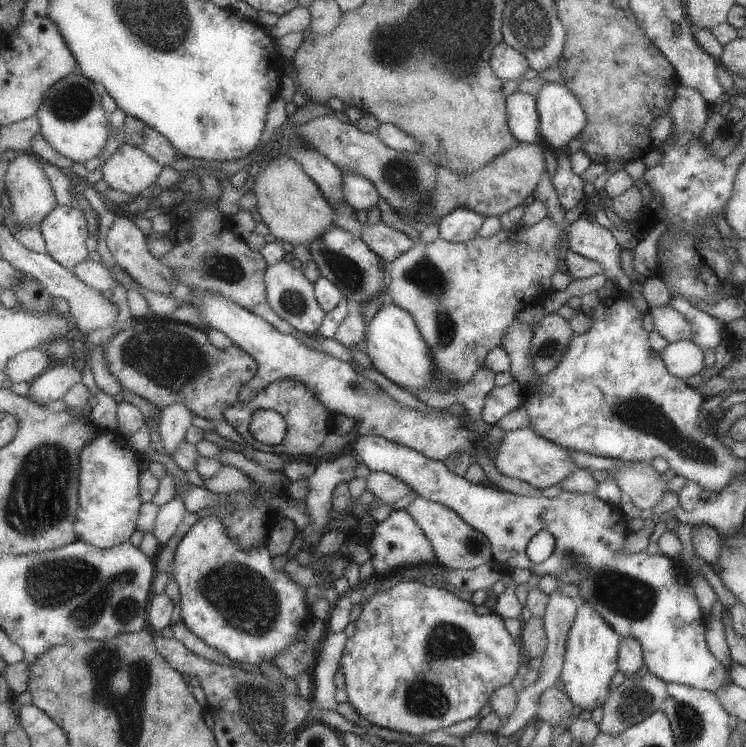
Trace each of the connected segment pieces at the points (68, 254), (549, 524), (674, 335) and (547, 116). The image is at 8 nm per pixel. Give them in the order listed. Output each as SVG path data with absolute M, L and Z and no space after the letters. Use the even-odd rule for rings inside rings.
M70 205L59 206L41 226L49 254L69 270L95 256L88 250L88 224L88 216Z
M337 416L333 422L333 431L342 436L351 436L352 445L359 458L373 472L388 472L407 484L419 494L440 504L447 505L462 517L475 530L481 531L492 543L494 560L503 565L507 571L526 568L540 576L554 576L561 584L576 584L578 596L583 602L592 604L592 608L612 626L614 632L622 637L634 638L640 642L643 655L643 671L656 676L664 683L677 683L700 688L701 690L719 691L726 686L728 678L726 668L714 658L706 644L706 618L689 584L689 570L680 559L670 559L663 554L648 554L646 550L638 554L626 554L622 544L626 539L626 518L617 506L604 503L595 493L563 491L556 498L544 496L522 496L503 489L484 484L472 484L464 476L448 471L445 462L433 460L424 452L400 444L379 435L361 435L358 422L350 416ZM538 532L550 532L554 536L554 552L543 562L532 562L526 556L526 546Z
M670 305L653 307L650 314L652 315L654 331L668 340L668 343L690 341L690 336L692 336L690 322Z
M546 81L535 98L541 138L556 152L566 151L570 141L586 126L587 117L582 106L562 82Z

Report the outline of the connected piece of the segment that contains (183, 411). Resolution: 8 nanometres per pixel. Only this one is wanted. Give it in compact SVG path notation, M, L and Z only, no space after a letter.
M172 404L161 413L159 432L162 444L169 456L173 457L178 448L187 441L186 434L192 428L192 410L186 404Z

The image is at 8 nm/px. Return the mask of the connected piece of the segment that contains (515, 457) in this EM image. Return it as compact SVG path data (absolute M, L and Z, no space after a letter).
M530 428L506 432L493 461L496 469L503 475L520 479L538 489L557 485L576 470L568 449L542 436L538 437Z

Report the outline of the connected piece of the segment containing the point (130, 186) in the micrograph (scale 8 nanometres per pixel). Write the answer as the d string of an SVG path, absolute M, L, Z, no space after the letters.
M129 143L117 150L104 166L104 180L110 188L137 197L150 188L158 176L162 176L164 166L155 157L134 148Z

